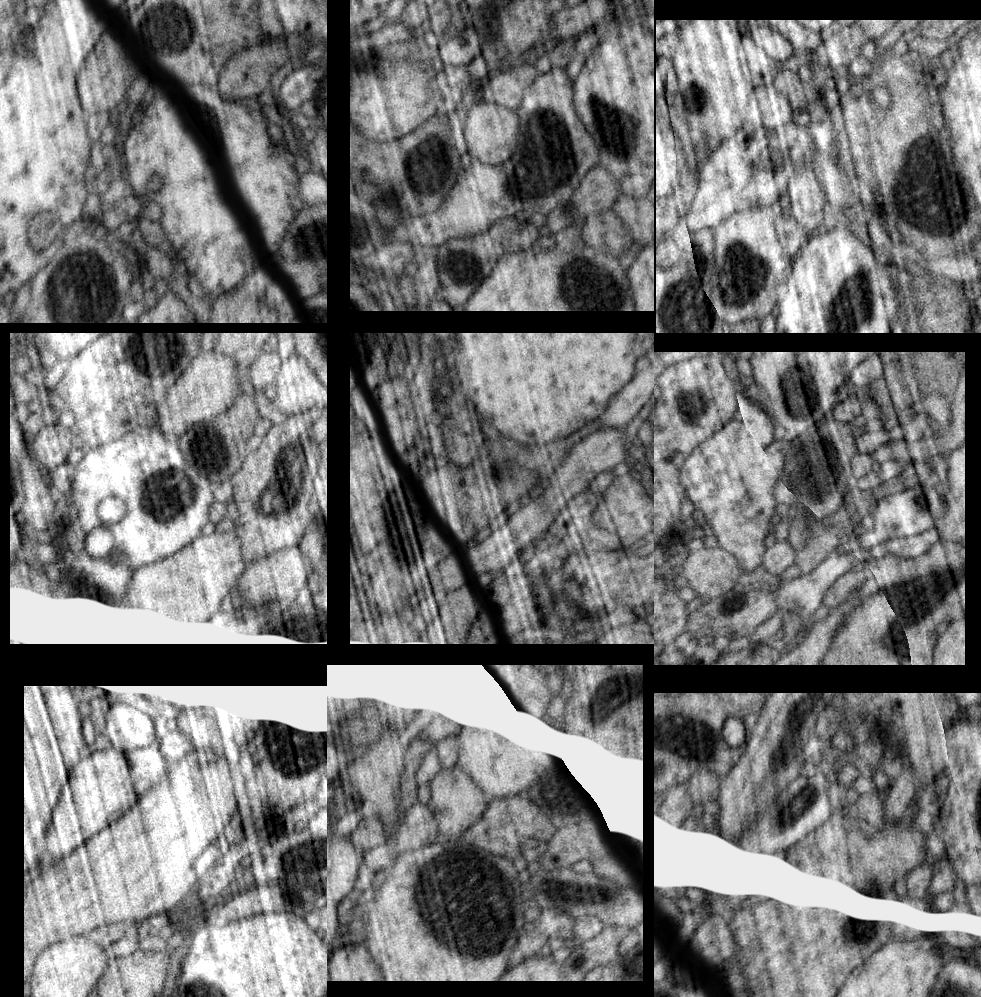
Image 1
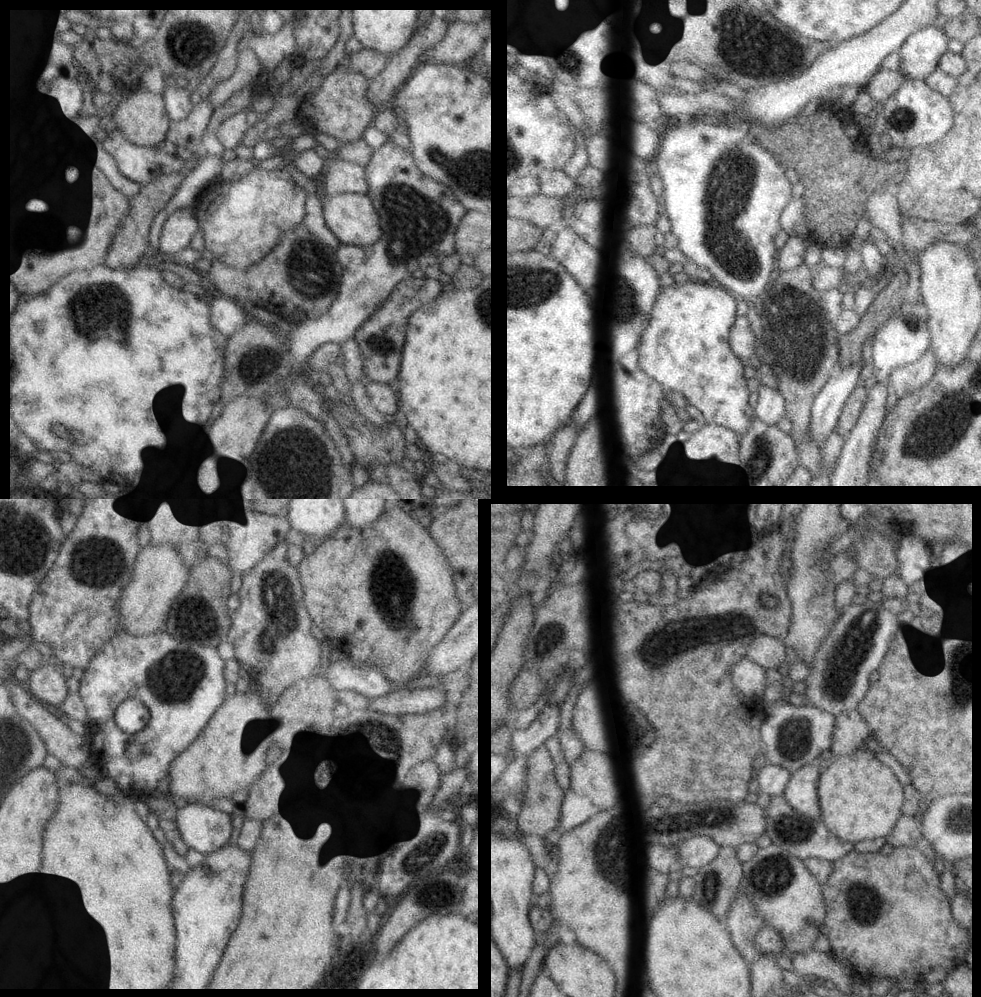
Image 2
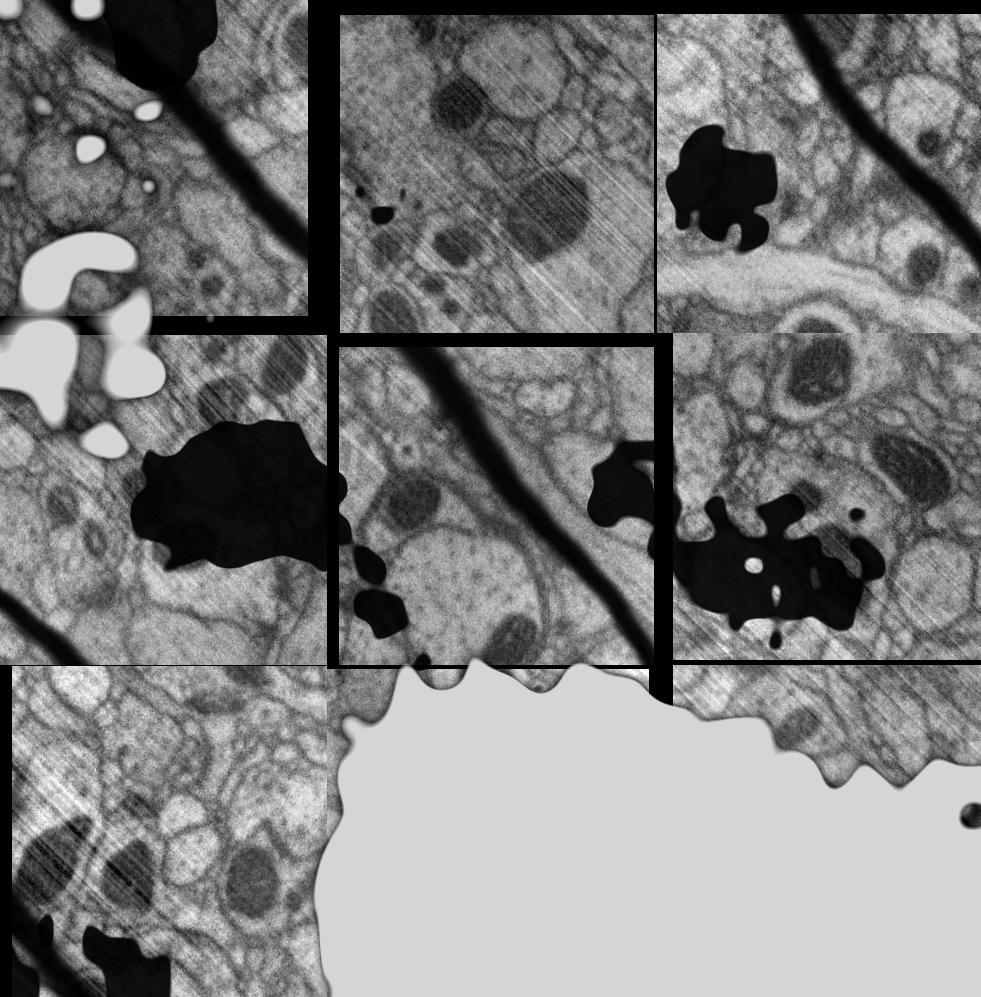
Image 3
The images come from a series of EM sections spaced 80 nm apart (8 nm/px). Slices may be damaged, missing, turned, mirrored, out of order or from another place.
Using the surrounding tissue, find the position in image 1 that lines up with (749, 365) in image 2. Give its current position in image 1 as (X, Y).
(777, 511)

